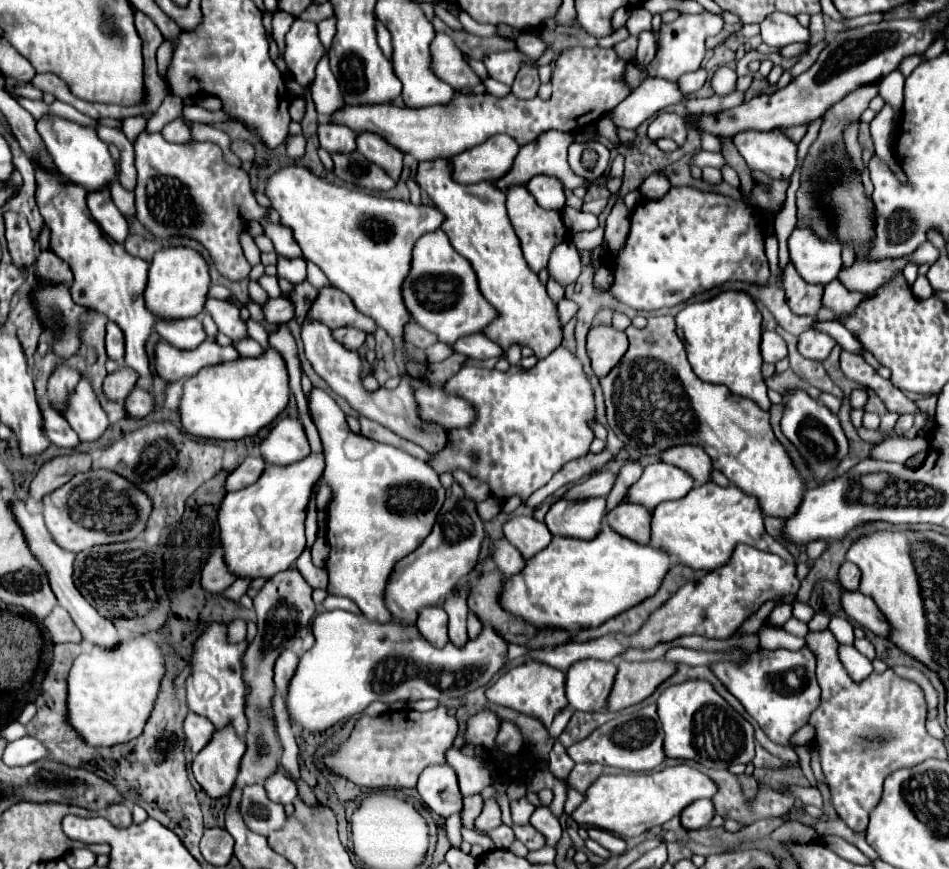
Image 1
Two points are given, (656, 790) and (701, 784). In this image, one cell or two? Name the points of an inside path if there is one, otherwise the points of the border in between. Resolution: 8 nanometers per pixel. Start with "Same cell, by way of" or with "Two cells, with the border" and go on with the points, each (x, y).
Same cell, by way of (678, 789)

